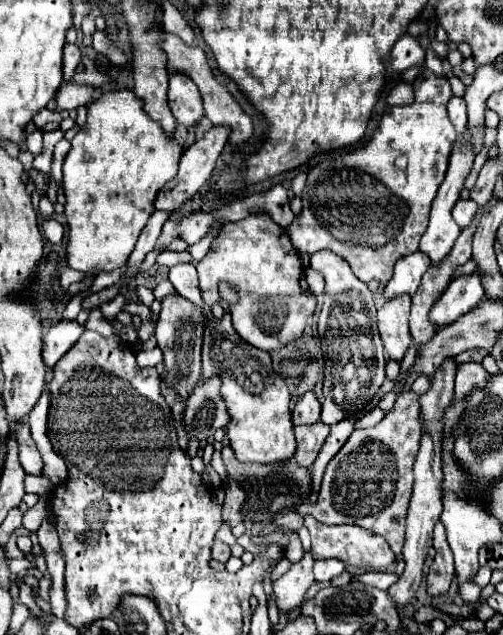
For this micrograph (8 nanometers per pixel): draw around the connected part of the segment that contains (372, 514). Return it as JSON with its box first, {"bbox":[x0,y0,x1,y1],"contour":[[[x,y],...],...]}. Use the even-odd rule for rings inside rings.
{"bbox":[296,387,422,555],"contour":[[[410,387],[396,395],[396,403],[384,419],[370,429],[354,429],[344,447],[332,457],[324,471],[320,495],[315,503],[303,503],[296,511],[316,517],[324,525],[358,525],[382,535],[396,555],[402,555],[404,519],[412,495],[412,467],[422,439],[420,395]]]}

